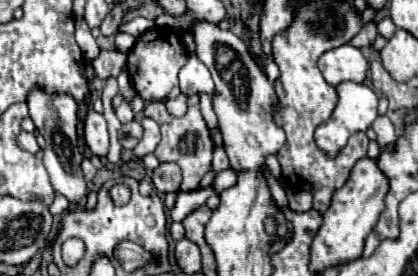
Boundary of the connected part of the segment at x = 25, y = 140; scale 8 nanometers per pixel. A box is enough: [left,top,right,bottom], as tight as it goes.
[18,132,38,152]

